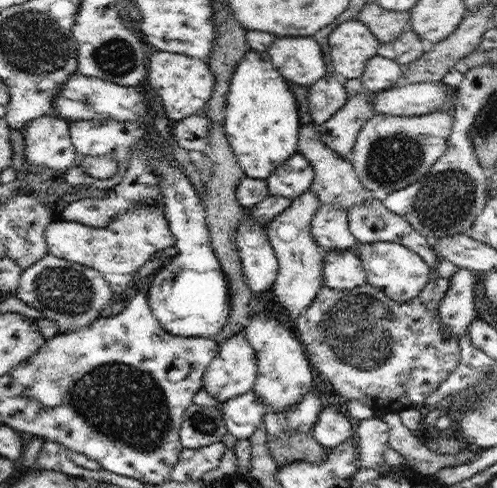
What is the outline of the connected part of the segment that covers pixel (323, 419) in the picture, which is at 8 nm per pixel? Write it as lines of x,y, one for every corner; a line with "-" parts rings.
334,404
324,407
314,423
310,437
316,439
326,448
334,447
352,437
351,420
341,413
342,410

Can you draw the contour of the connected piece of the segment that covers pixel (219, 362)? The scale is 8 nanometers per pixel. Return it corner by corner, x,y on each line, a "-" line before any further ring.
239,333
228,338
225,342
220,342
218,355
207,367
206,373
203,375
202,390
206,390
221,405
230,398
241,396
248,390
253,390
256,380
256,352
245,338
245,335

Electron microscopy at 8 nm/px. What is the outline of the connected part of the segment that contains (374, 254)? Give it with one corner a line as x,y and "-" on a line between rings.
395,242
360,243
359,251
367,282
382,289
388,297
398,303
406,303
414,299
435,274
419,254

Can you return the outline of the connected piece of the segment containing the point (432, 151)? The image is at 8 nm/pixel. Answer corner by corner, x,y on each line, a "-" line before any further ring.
453,107
416,116
374,113
361,128
350,154
352,168
362,185
370,190
382,187
391,193
422,178
448,147
454,111

